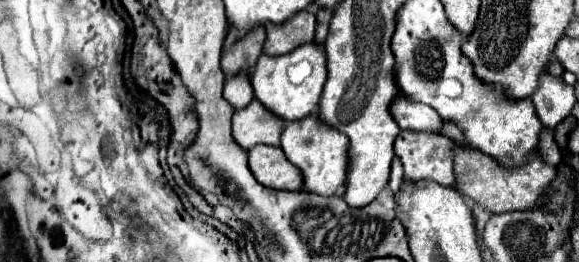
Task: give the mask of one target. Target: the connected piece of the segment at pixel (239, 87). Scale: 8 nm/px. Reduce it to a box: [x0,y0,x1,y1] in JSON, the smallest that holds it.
[223,78,253,108]

